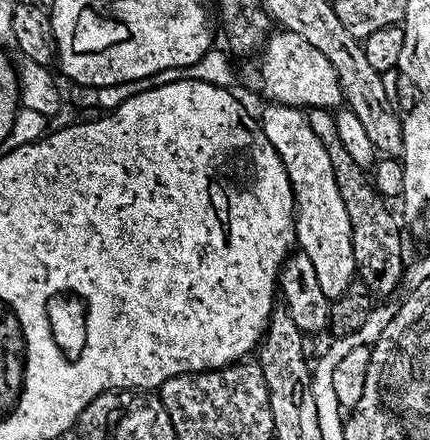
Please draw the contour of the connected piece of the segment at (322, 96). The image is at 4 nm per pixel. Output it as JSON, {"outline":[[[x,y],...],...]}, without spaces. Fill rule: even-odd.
{"outline":[[[278,29],[265,39],[260,54],[257,74],[261,77],[261,90],[269,97],[270,103],[298,108],[337,108],[342,105],[337,69],[329,63],[327,56],[323,56],[323,52],[319,52],[319,48],[315,48],[315,44],[307,44],[303,36]]]}

